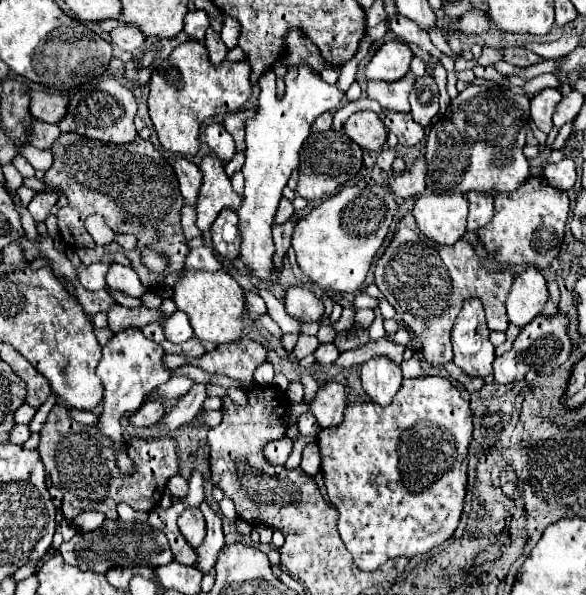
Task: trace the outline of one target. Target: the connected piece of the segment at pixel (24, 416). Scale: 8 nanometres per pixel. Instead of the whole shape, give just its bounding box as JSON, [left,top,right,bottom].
[16,404,36,424]

